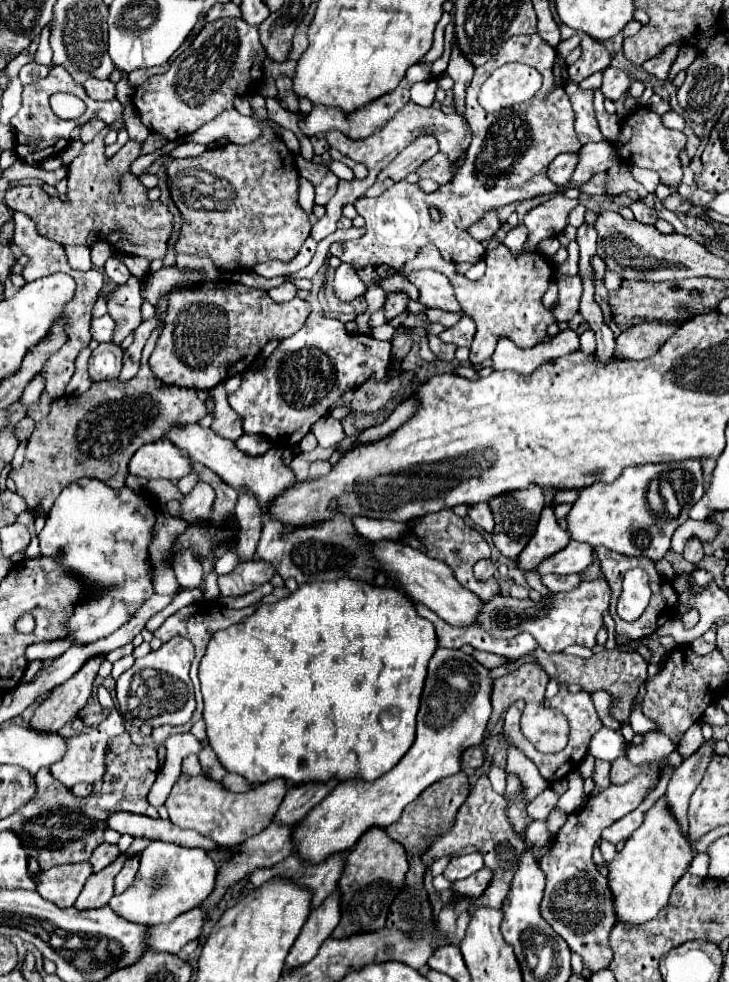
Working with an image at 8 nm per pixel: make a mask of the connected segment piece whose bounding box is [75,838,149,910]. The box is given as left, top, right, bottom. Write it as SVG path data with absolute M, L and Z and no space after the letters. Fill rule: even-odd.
M135 838L133 844L127 848L127 852L121 852L119 858L115 862L111 862L111 866L103 868L101 872L95 872L87 878L85 882L85 888L83 892L79 894L75 906L79 910L87 910L87 908L103 908L107 906L109 898L111 898L111 888L113 888L113 878L119 874L119 870L123 868L125 860L127 858L133 858L133 856L139 856L141 850L147 846L149 842L147 840L139 840Z

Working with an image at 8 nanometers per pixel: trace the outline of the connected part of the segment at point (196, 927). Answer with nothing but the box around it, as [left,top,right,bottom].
[147,908,207,954]

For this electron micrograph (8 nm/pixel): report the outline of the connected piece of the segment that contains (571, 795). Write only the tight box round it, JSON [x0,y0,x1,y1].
[557,770,587,814]

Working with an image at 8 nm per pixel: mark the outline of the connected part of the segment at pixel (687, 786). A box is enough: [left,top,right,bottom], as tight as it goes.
[665,740,713,840]

